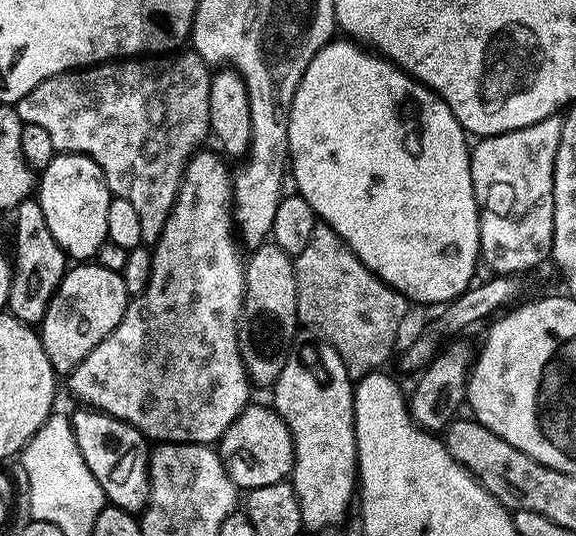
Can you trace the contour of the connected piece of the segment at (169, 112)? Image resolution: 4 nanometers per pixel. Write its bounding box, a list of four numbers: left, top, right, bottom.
[17,50,211,246]

